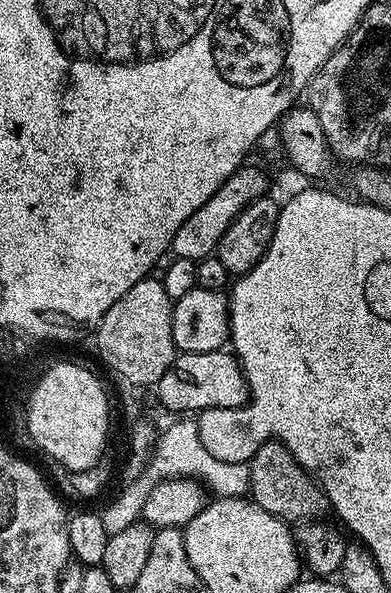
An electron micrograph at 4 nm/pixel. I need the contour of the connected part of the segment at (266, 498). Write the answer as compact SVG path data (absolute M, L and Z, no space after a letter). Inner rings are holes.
M266 440L264 444L256 445L248 465L248 495L253 503L267 510L267 514L284 520L290 526L297 526L302 522L316 521L324 517L321 516L324 512L330 511L329 502L321 491L320 484L305 471L305 467L294 458L292 452L276 440Z

